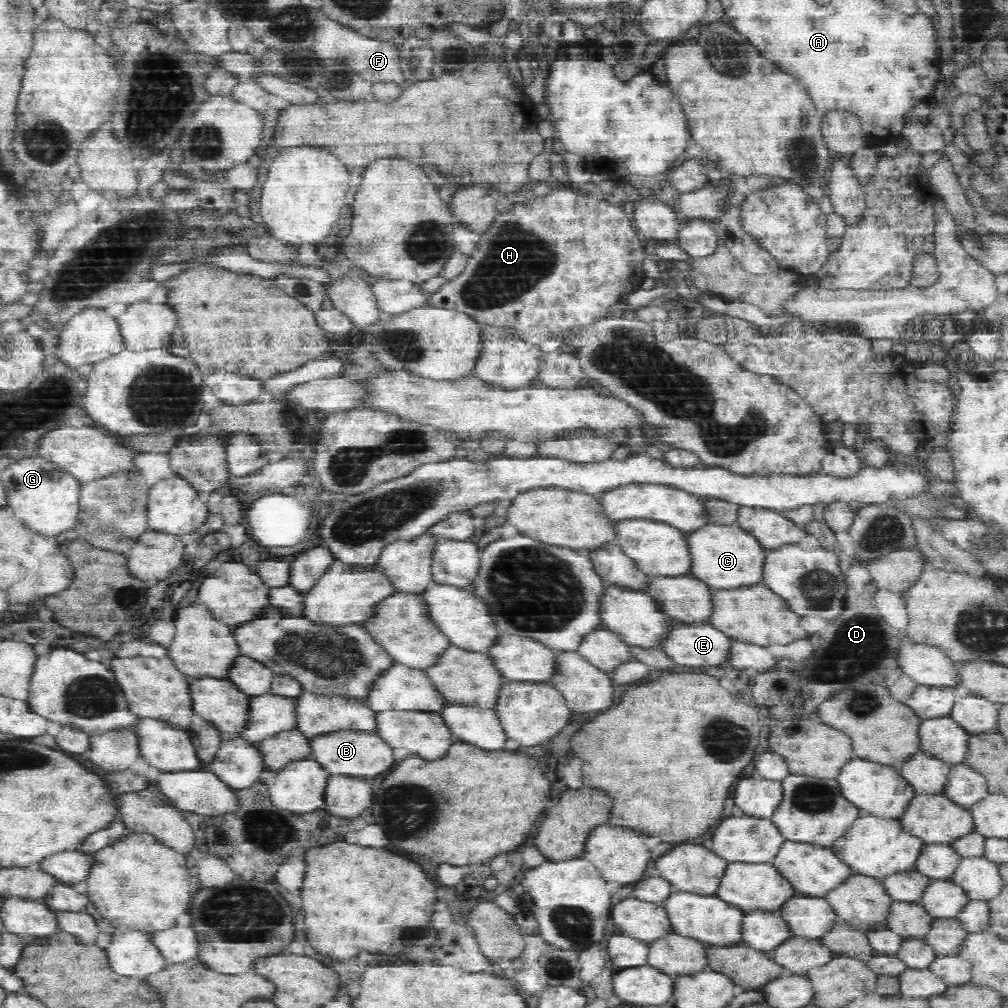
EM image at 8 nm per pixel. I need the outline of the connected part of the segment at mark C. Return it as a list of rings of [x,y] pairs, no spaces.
[[[737,521],[732,524],[710,523],[700,530],[688,533],[693,553],[691,574],[706,581],[716,591],[738,587],[752,587],[765,578],[765,564],[770,549],[754,533],[743,529]]]

